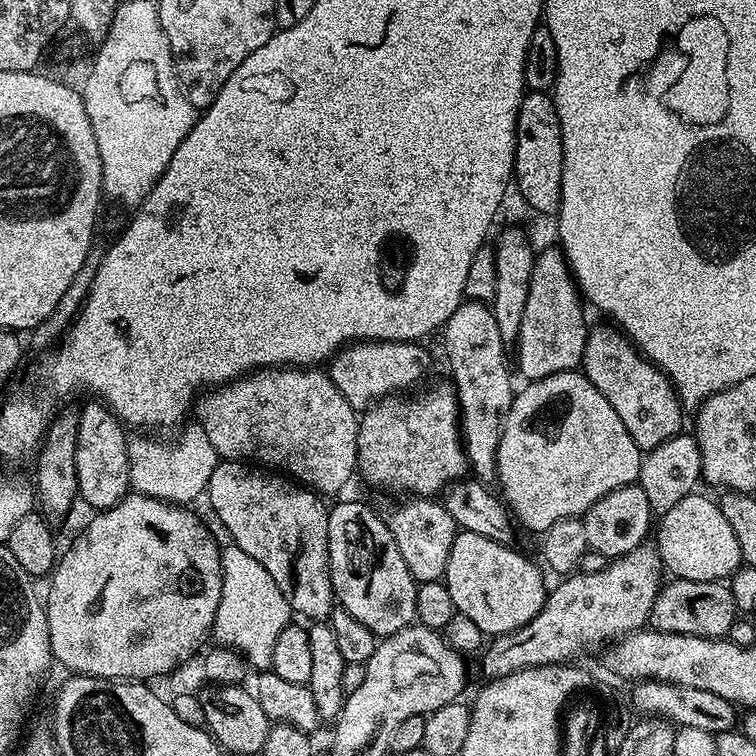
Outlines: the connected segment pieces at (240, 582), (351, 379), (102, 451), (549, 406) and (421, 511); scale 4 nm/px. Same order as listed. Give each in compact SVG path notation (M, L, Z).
M233 542L221 547L220 561L222 598L218 598L218 614L214 618L211 639L217 645L239 652L253 669L271 669L274 642L293 619L292 608L262 563Z
M361 340L355 344L349 344L346 348L341 348L332 357L327 365L328 377L338 386L338 394L350 402L350 406L357 410L367 410L376 403L383 400L385 396L393 394L407 393L407 388L415 389L420 379L424 376L424 371L428 368L428 352L419 343L411 340Z
M96 398L89 401L85 408L79 409L76 431L76 490L79 499L84 499L92 510L103 510L113 508L115 504L122 502L124 496L129 495L130 466L127 462L127 450L130 436L125 425L107 404Z
M583 371L550 374L523 386L525 388L512 397L496 455L495 483L500 484L499 495L517 521L520 519L535 534L542 534L554 526L554 522L583 517L598 498L606 498L606 494L622 486L637 483L642 457L640 448L634 438L630 438L630 430L622 426L622 418L618 418L614 406L602 398Z
M412 498L409 501L409 504L396 504L386 512L390 534L417 585L443 581L446 562L450 562L450 548L454 546L458 531L454 518L450 518L450 510L446 510L439 499Z

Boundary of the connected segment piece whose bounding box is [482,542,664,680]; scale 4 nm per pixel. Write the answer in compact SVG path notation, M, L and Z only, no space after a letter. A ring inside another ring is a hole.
M645 542L643 544L638 545L638 547L635 547L634 550L630 550L629 554L622 555L622 556L619 556L619 557L615 557L614 559L611 559L609 561L608 565L606 565L602 570L598 570L598 571L594 571L594 572L581 572L581 571L579 571L579 572L571 573L570 575L568 575L566 577L563 577L558 582L560 584L556 588L554 586L549 591L547 599L544 600L542 610L539 612L538 615L536 615L534 617L534 619L532 619L529 623L527 623L526 626L524 626L522 628L519 628L517 630L517 632L509 632L508 635L506 635L506 636L497 636L497 637L495 637L495 639L493 639L491 641L491 643L489 643L487 645L487 647L485 647L483 649L482 657L484 656L484 672L486 674L485 677L487 677L488 680L497 680L499 678L499 676L505 676L506 674L514 674L518 670L522 670L522 669L526 669L526 668L533 668L536 665L550 665L550 664L560 664L560 663L565 663L565 662L572 662L572 661L575 661L576 659L578 659L576 657L578 657L578 656L580 656L582 654L586 654L586 653L600 647L604 643L605 643L604 645L607 645L607 644L613 643L615 640L620 639L623 636L628 636L632 632L641 631L648 624L648 618L649 618L650 610L653 609L653 604L656 601L657 594L660 592L660 589L662 587L662 579L660 580L661 576L664 576L664 567L663 567L663 564L662 564L662 562L660 560L660 556L658 554L658 549L656 548L656 546L653 543Z

